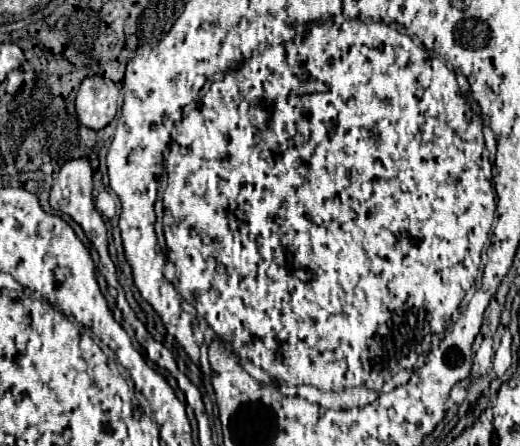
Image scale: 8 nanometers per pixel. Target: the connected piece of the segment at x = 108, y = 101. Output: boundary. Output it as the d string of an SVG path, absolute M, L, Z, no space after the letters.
M99 74L87 76L75 98L79 122L93 130L105 128L117 114L117 94L117 86L111 80Z

